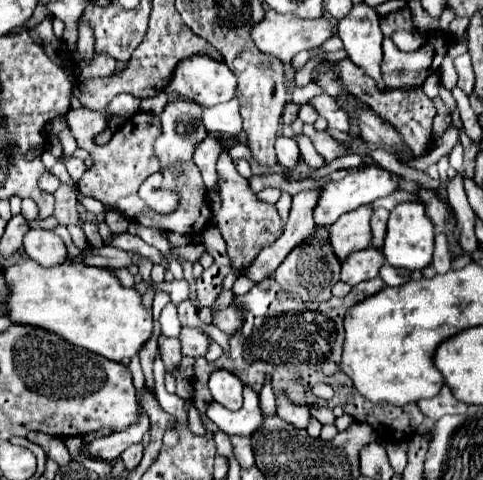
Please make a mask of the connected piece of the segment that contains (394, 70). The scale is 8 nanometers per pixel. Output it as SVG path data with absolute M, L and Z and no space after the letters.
M436 33L426 41L424 47L412 53L400 51L392 39L384 39L384 61L382 61L382 79L388 89L414 91L422 87L424 79L436 71L434 65L434 43L444 35Z

